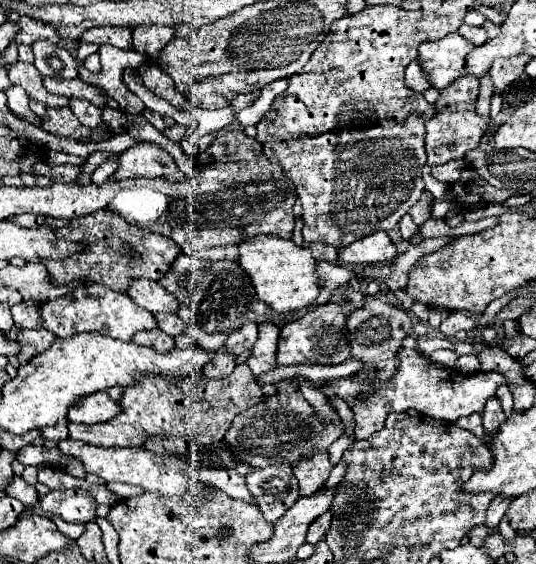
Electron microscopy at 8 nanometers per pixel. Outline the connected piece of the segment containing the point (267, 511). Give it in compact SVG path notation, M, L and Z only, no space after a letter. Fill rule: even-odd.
M287 464L251 472L245 482L255 496L265 520L271 524L275 524L299 498L295 476L291 474L291 466Z

